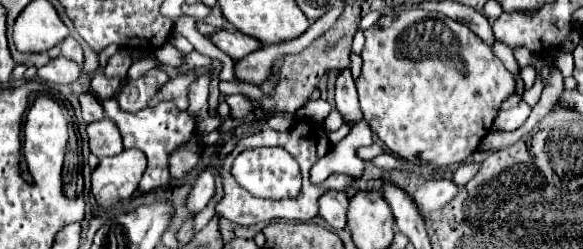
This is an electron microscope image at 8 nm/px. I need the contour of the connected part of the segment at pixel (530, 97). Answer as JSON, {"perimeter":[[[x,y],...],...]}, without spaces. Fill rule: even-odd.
{"perimeter":[[[536,78],[536,84],[522,94],[522,100],[524,100],[528,106],[536,106],[538,100],[540,100],[540,94],[542,94],[542,80]]]}

